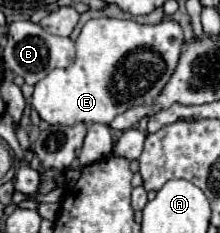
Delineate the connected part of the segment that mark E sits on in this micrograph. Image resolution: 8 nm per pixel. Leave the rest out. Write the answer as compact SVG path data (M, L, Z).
M89 19L77 39L77 59L67 69L55 69L35 85L33 109L51 125L105 123L133 105L153 101L177 67L183 29L175 19L143 25L133 19Z

